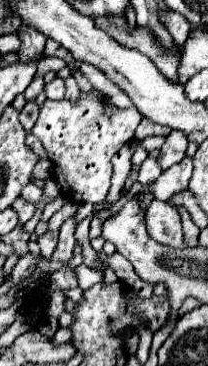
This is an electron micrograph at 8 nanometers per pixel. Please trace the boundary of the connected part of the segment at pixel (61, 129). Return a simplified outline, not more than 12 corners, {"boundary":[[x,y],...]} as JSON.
{"boundary":[[47,98],[31,134],[51,156],[61,194],[105,200],[111,158],[133,138],[137,108],[107,112]]}

